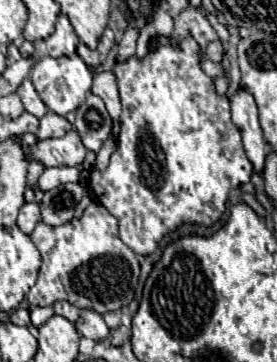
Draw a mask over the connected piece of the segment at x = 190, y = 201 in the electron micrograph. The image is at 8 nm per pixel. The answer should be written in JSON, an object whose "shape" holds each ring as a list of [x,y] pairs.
{"shape":[[[160,38],[156,50],[150,50],[144,60],[130,58],[128,62],[118,62],[114,74],[122,100],[118,148],[104,172],[92,170],[88,184],[94,198],[118,218],[120,240],[136,254],[148,256],[168,232],[174,232],[182,224],[200,224],[206,228],[216,224],[226,210],[230,190],[250,182],[252,164],[242,148],[240,130],[230,118],[228,98],[216,94],[214,82],[198,64],[198,44],[194,40],[186,40],[186,44],[180,44],[180,50],[174,50],[166,38]]]}

